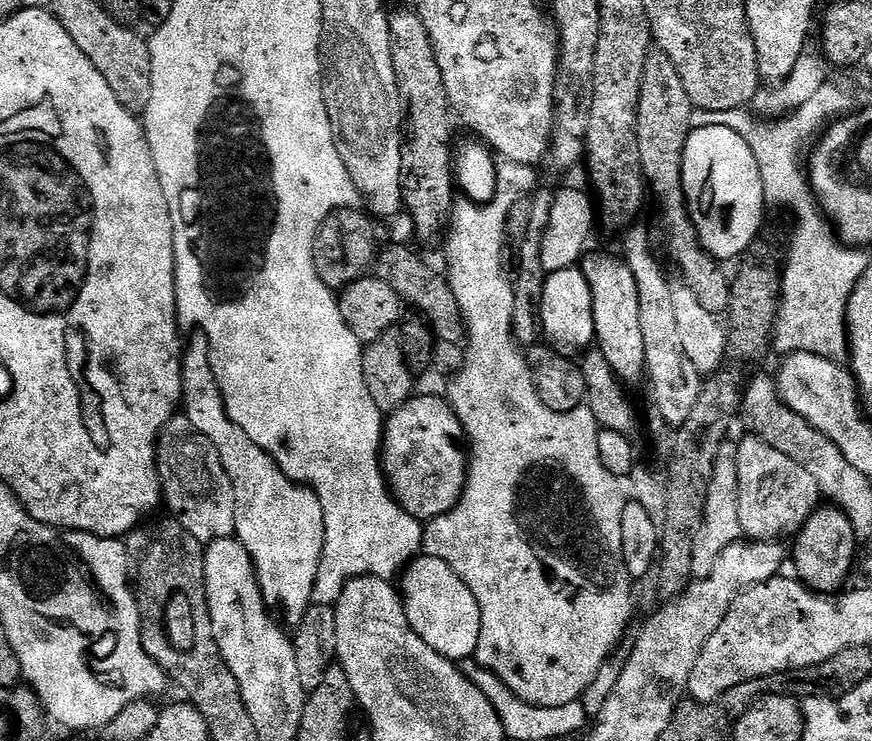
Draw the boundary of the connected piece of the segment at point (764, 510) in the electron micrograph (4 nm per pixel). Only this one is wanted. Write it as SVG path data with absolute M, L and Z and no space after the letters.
M755 434L748 435L735 451L739 476L739 520L743 533L753 541L778 540L799 533L821 507L822 495L809 470L770 446Z

